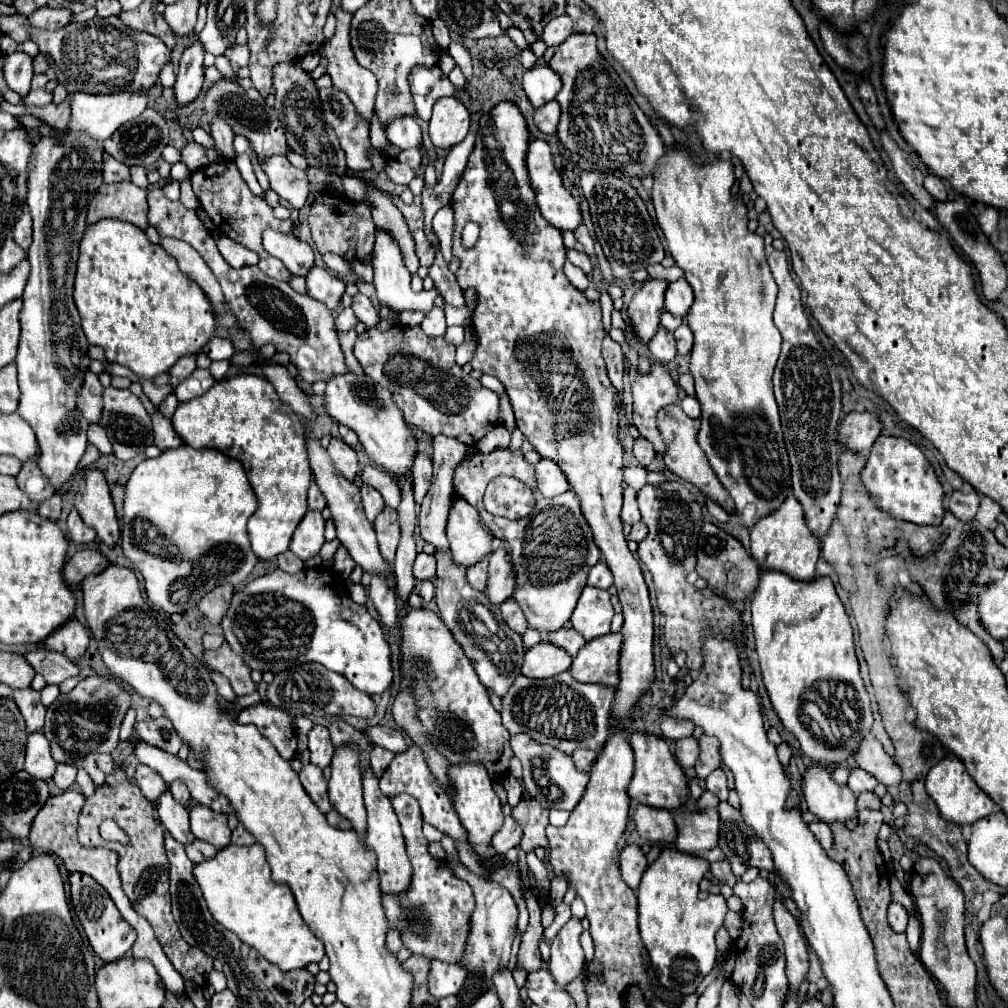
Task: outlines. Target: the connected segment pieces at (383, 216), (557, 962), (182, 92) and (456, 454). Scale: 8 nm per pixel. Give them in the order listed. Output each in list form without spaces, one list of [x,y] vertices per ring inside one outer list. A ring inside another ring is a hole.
[[[369,187],[367,189],[367,199],[365,203],[371,207],[371,215],[377,227],[385,227],[387,231],[393,231],[393,237],[397,239],[405,265],[409,271],[417,271],[419,269],[419,259],[415,253],[415,241],[405,225],[405,219],[401,215],[401,211],[391,203],[389,195],[383,193],[377,187]]]
[[[571,917],[557,933],[557,937],[551,941],[551,963],[549,973],[557,979],[557,983],[567,985],[571,983],[585,967],[583,949],[579,943],[581,935],[581,921]]]
[[[193,43],[183,51],[177,69],[177,81],[173,85],[173,97],[179,107],[185,107],[197,99],[203,87],[203,51],[201,43]]]
[[[437,435],[433,439],[433,477],[431,477],[431,487],[421,503],[419,531],[421,531],[421,537],[433,543],[437,549],[445,549],[445,551],[449,549],[445,525],[447,525],[447,515],[449,515],[449,495],[453,493],[453,471],[457,463],[465,459],[465,455],[467,455],[467,445],[461,443],[459,439],[453,439],[447,435]]]

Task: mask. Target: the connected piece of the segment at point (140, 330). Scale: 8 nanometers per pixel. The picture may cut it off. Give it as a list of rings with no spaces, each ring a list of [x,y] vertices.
[[[101,219],[93,225],[87,225],[87,229],[81,237],[81,243],[79,243],[79,261],[77,261],[77,273],[75,273],[75,285],[73,285],[73,299],[75,299],[77,311],[81,315],[81,327],[83,327],[83,333],[87,337],[87,341],[91,345],[103,347],[105,355],[107,355],[107,361],[125,365],[125,367],[133,369],[135,375],[147,377],[147,379],[153,379],[153,377],[169,371],[179,357],[183,357],[187,353],[197,353],[213,337],[213,331],[215,331],[215,317],[213,317],[211,305],[205,299],[205,293],[201,291],[201,287],[197,287],[187,275],[183,275],[177,267],[177,261],[167,251],[163,251],[161,245],[153,245],[147,239],[145,231],[141,231],[135,225],[129,225],[125,221],[117,221],[117,219]]]

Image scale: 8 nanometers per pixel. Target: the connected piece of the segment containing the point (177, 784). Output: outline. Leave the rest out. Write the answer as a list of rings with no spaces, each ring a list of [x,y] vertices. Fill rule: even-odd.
[[[173,781],[173,783],[169,785],[169,791],[171,791],[173,799],[177,799],[179,803],[187,803],[187,801],[191,799],[189,789],[187,789],[187,787],[185,787],[185,783],[181,783],[181,781]]]

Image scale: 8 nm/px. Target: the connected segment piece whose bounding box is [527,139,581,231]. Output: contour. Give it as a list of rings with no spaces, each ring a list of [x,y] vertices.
[[[531,139],[529,153],[527,153],[527,167],[529,167],[529,179],[531,187],[537,195],[537,205],[541,209],[541,215],[559,231],[575,231],[581,225],[581,209],[579,203],[573,199],[573,195],[563,187],[561,175],[553,165],[551,149],[543,139]]]

